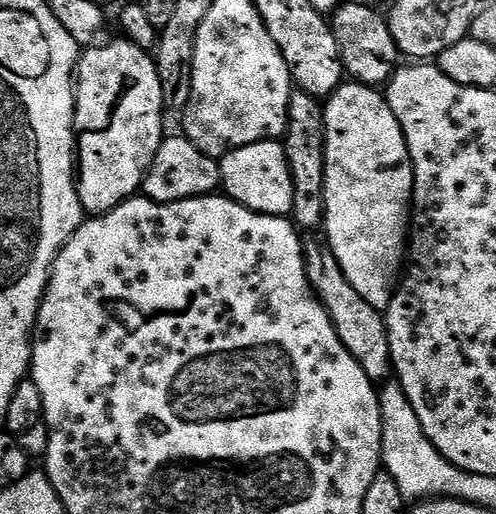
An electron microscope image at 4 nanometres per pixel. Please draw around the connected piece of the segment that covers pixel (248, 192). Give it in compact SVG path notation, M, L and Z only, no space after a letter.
M262 140L235 148L222 157L219 175L222 191L249 210L266 216L291 216L293 178L289 170L287 152L279 140Z

